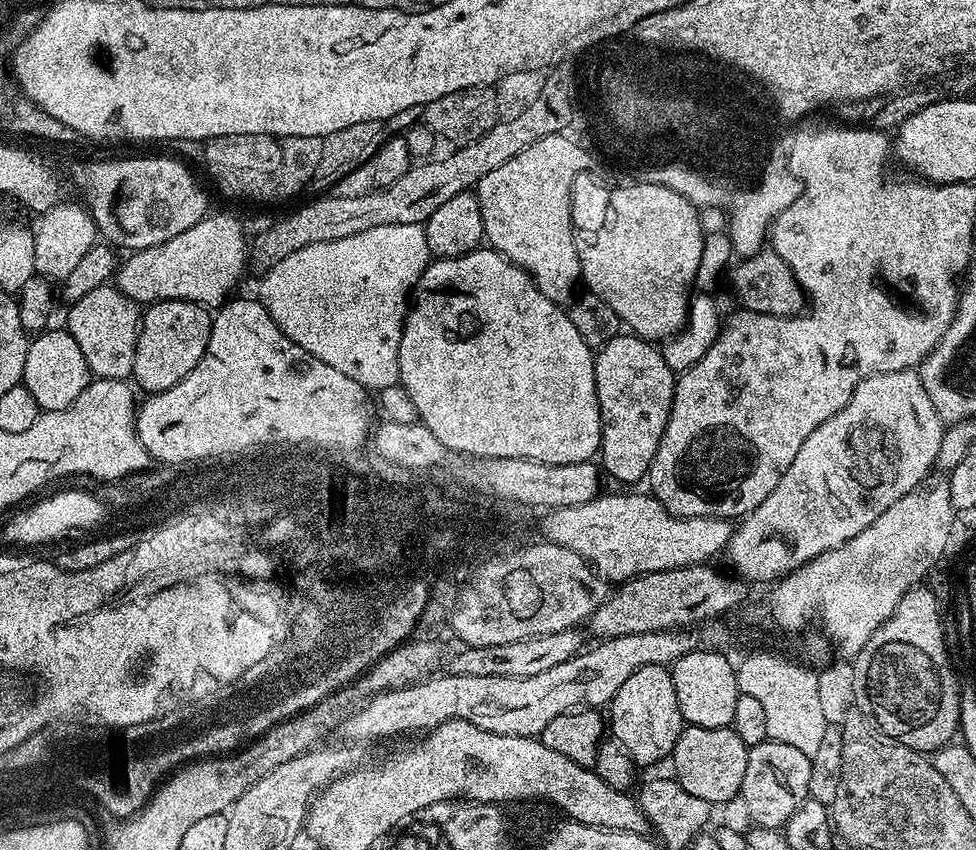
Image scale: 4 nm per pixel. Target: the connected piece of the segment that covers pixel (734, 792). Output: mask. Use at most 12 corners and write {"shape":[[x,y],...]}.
{"shape":[[731,726],[685,727],[672,751],[686,794],[740,794],[748,745]]}

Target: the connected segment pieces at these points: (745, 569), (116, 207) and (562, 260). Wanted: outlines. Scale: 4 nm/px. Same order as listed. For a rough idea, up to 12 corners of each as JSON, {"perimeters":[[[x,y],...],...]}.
{"perimeters":[[[919,371],[876,372],[739,521],[767,585],[929,479],[945,427]],[[183,159],[73,170],[97,233],[139,250],[209,215]],[[571,135],[475,186],[484,239],[567,305],[581,283]]]}

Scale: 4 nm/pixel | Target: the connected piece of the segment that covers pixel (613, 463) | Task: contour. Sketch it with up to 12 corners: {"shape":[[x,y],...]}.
{"shape":[[635,334],[595,353],[599,463],[636,486],[677,373]]}

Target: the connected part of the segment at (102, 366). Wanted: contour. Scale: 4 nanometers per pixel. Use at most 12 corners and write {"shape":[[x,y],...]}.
{"shape":[[111,283],[71,301],[89,373],[127,381],[141,305]]}

